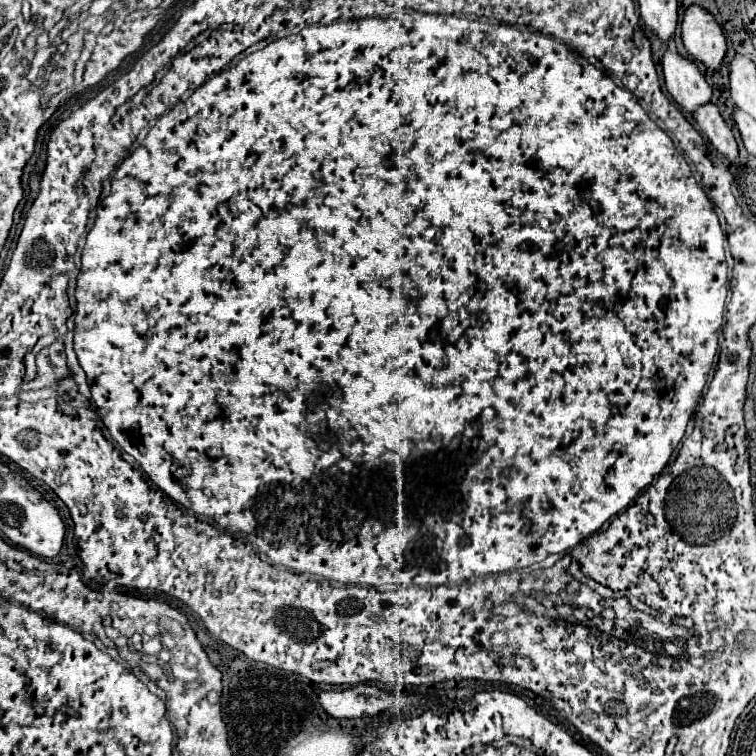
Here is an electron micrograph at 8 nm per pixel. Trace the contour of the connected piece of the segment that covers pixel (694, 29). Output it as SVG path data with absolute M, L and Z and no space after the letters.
M689 7L683 15L681 37L691 57L701 61L709 71L719 71L727 55L727 39L715 17L703 7Z

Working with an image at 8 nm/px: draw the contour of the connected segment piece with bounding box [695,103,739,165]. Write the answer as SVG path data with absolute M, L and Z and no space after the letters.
M707 103L707 105L699 107L695 111L695 121L697 121L699 129L707 135L707 139L711 141L711 145L723 157L727 157L733 165L737 165L739 163L737 141L733 137L733 131L727 127L727 123L723 121L723 117L719 115L719 109L713 103Z

